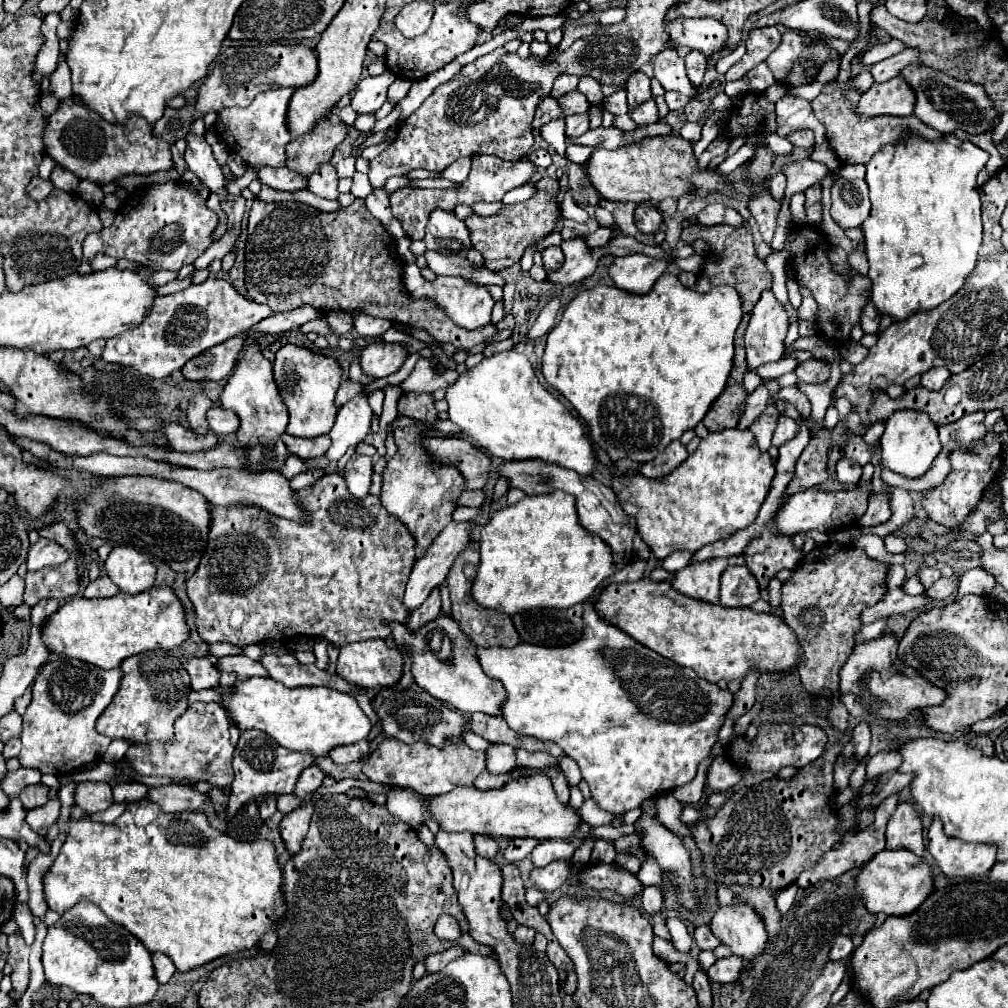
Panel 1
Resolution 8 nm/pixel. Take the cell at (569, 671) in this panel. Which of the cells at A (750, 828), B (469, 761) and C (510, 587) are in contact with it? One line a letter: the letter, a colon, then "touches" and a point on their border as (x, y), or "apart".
A: touches (662, 793)
B: apart
C: touches (599, 584)

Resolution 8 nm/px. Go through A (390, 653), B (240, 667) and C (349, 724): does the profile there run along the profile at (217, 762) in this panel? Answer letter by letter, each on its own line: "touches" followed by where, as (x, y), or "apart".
A: apart
B: apart
C: touches (226, 710)

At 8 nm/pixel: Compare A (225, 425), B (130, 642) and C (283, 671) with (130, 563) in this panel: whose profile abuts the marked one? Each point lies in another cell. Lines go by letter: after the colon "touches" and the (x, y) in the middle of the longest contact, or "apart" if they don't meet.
A: apart
B: touches (138, 593)
C: apart

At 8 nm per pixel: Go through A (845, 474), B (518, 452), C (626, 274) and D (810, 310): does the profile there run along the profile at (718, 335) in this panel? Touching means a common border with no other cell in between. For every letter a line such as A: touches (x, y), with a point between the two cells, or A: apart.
A: apart
B: touches (584, 426)
C: touches (639, 294)
D: apart

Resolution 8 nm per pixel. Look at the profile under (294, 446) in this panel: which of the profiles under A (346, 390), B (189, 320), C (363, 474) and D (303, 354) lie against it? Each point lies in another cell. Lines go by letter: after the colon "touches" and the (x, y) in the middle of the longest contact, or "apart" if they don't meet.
A: apart
B: apart
C: apart
D: touches (305, 437)

